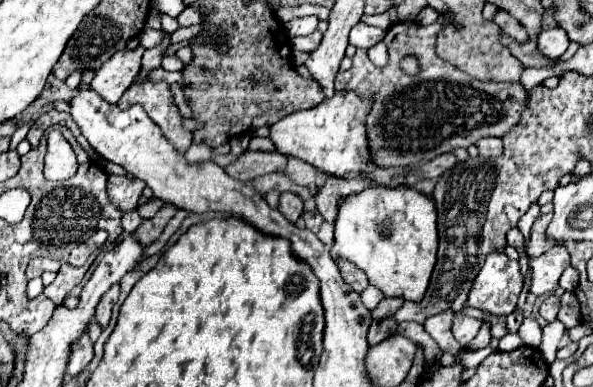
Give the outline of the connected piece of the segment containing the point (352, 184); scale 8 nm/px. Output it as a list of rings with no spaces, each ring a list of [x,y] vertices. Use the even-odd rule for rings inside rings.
[[[326,175],[324,187],[314,197],[316,199],[316,207],[318,207],[320,215],[324,217],[324,221],[334,225],[340,201],[344,197],[360,193],[366,187],[372,187],[372,185],[376,185],[376,183],[374,181],[364,181],[364,179],[342,179],[342,177],[330,177],[330,175]]]

